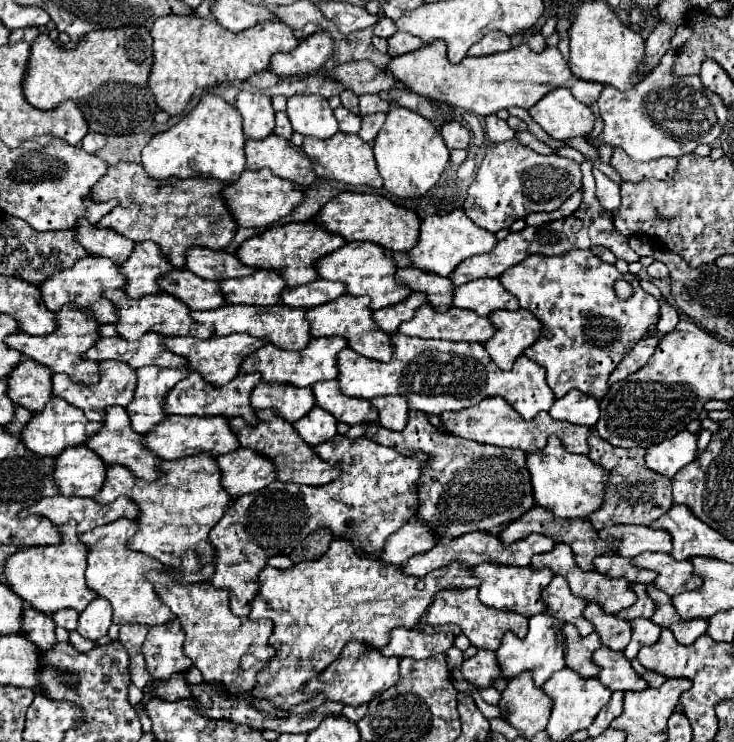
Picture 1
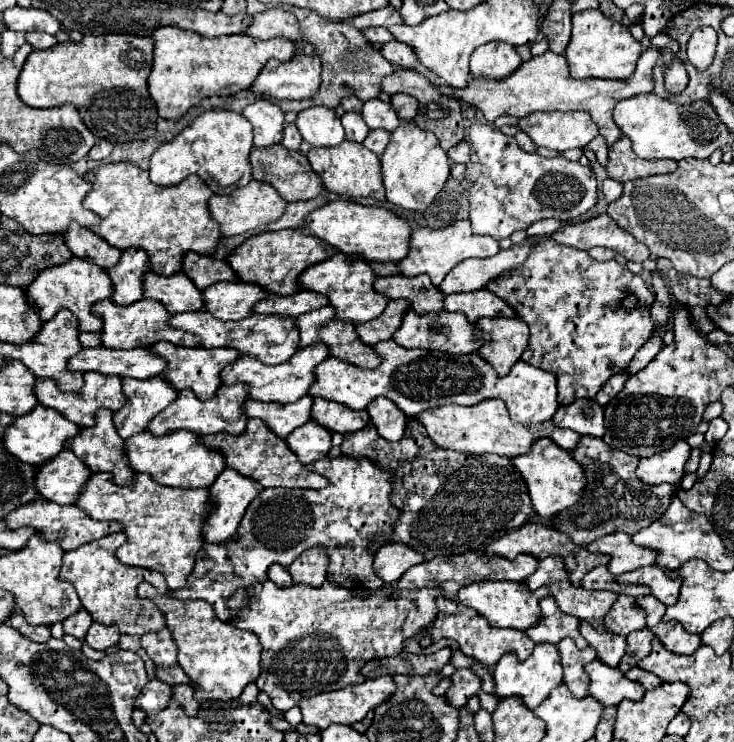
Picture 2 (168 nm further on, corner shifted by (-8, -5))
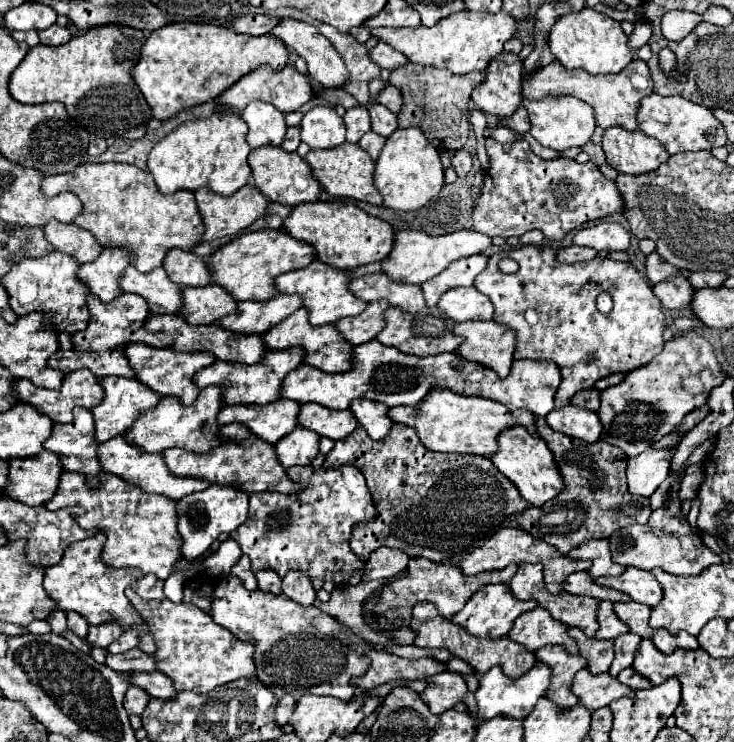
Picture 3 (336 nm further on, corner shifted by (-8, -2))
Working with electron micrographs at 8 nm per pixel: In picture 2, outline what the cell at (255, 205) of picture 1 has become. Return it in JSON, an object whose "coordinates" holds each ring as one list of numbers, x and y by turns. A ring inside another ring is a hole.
{"coordinates":[[251,180,245,188,235,188,231,194,215,194,209,200,209,212,221,224,223,236,237,236,247,230,255,230,259,226,275,222,285,214,285,208,287,202,277,194,277,190,271,184,259,180]]}

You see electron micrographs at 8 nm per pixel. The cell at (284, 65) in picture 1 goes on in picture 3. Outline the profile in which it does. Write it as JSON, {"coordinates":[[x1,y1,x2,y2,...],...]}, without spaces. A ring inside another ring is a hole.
{"coordinates":[[287,65,285,69,281,71,273,71,269,67,261,67,253,73,247,73,245,77,241,77,241,81,237,81,235,85,231,85,227,91,223,91,217,99,217,103,223,107,223,109,239,109,243,111,245,105,253,99,261,99,261,101,267,101,271,105,275,105,281,113,293,113,297,111,301,105,305,105,313,95,313,89,311,89,311,83,309,83,309,77,301,75,295,71,293,65]]}

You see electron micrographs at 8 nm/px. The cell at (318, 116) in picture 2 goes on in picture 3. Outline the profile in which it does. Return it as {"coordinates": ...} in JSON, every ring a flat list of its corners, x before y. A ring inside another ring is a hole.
{"coordinates":[[329,105,313,107,303,115,301,141,311,149,333,149,345,143,343,117,339,117]]}

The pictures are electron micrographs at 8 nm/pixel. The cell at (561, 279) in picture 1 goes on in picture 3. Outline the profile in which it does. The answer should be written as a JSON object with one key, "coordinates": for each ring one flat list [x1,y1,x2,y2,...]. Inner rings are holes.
{"coordinates":[[553,245,499,251,489,257,487,267,473,285,493,303,493,321,515,331,515,359,551,359,557,363,561,385,555,393,555,409,561,409,569,405,577,391,591,389,599,379,651,363,663,351,665,313,649,283,631,263,595,257,585,263,561,265,555,261,555,253],[503,257,519,263,515,275,499,271,497,263],[601,291,613,297,609,315,599,313,595,307]]}

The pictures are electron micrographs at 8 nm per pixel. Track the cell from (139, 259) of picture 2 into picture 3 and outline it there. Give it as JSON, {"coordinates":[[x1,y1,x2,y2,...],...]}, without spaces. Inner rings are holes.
{"coordinates":[[103,249,101,255,79,267,77,279,103,303,121,295,121,287,117,285,117,277,129,265,129,255,125,249]]}

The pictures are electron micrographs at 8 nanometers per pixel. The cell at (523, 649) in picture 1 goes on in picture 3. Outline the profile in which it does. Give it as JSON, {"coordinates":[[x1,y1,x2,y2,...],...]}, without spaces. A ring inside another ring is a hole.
{"coordinates":[[535,665,529,673,525,673,525,677,519,677,517,681,509,681,509,677,501,673,501,669,489,669,489,673,479,677,479,689,475,691,477,719,489,721,497,715,525,719,533,711,535,701,545,695,547,687,549,687,549,669,545,669,545,665]]}

